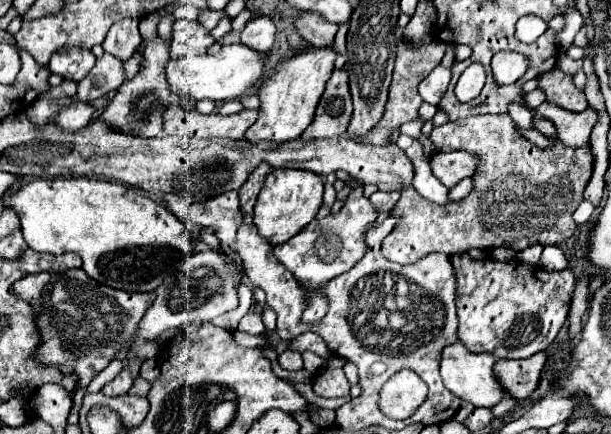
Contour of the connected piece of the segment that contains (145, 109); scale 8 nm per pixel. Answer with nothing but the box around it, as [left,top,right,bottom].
[99,37,171,139]

